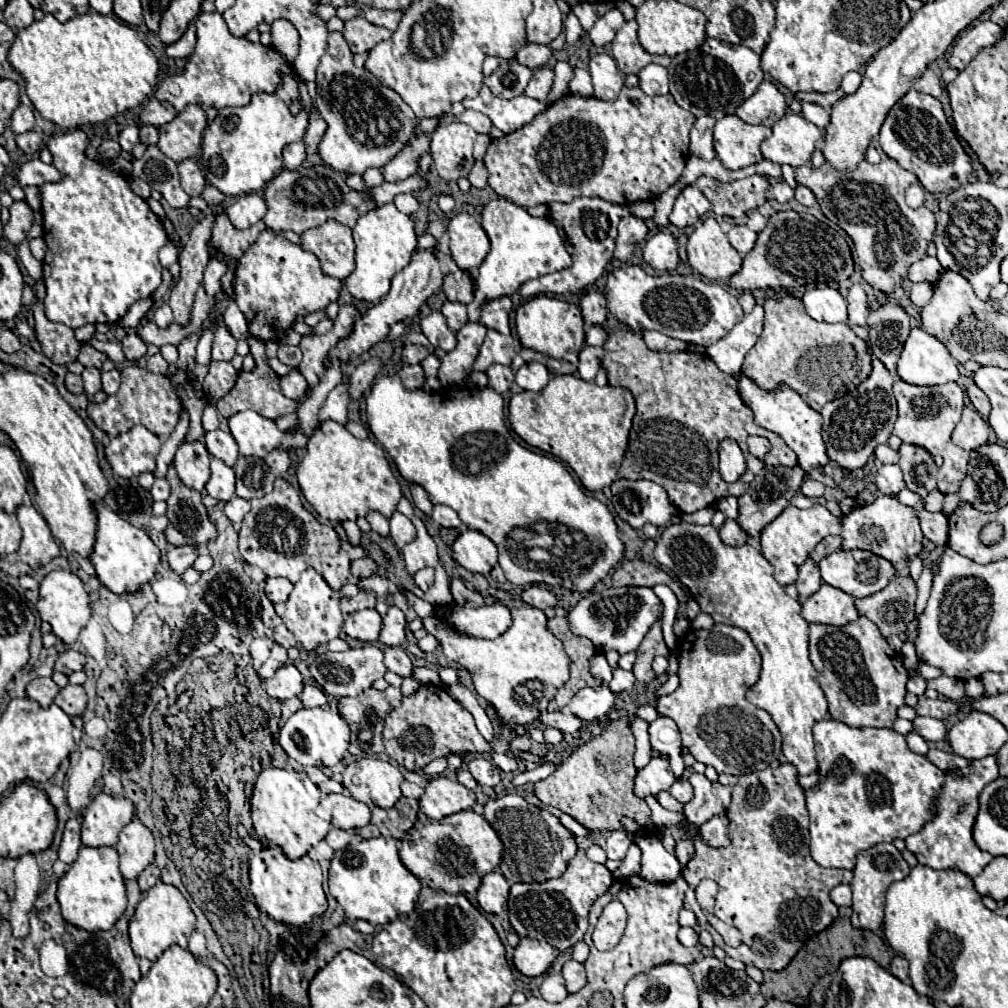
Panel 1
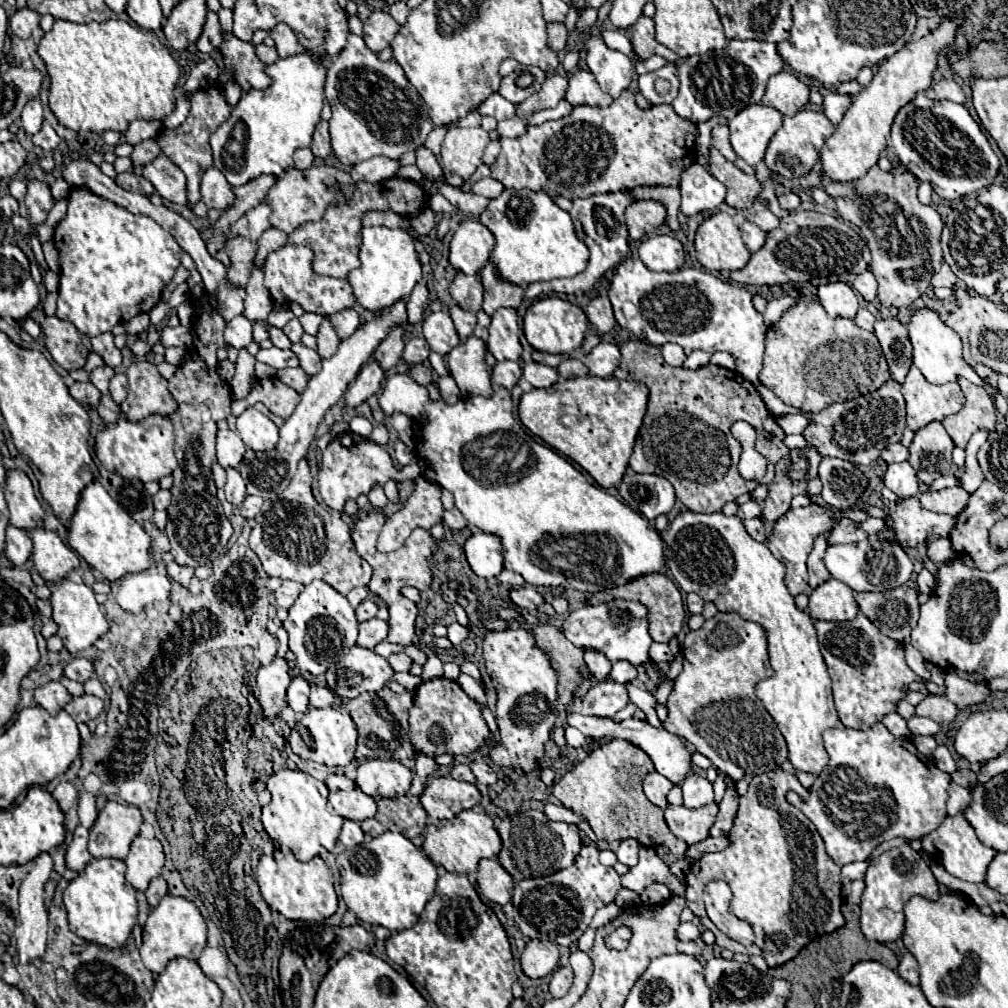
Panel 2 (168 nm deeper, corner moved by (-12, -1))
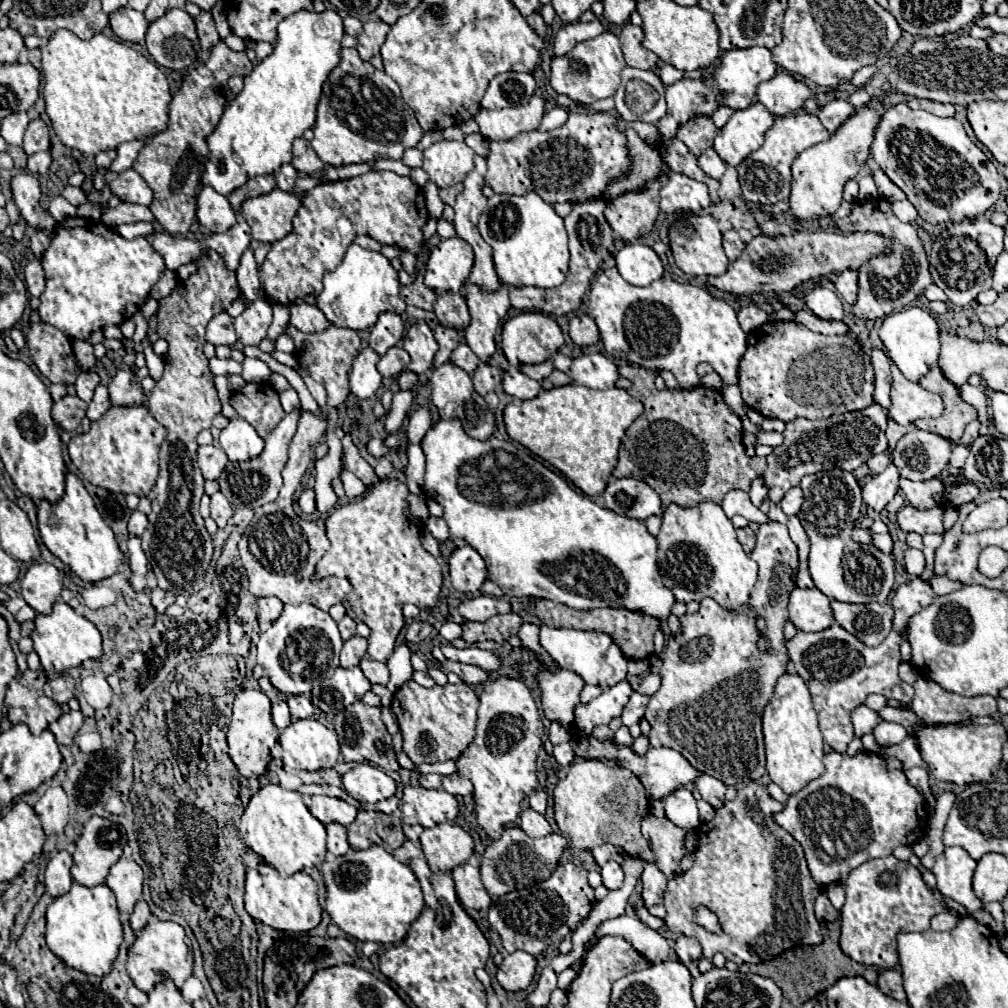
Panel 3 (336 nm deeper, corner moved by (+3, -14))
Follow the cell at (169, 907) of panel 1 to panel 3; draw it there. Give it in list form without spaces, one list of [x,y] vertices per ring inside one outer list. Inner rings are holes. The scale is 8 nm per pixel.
[[[150,920],[144,930],[140,930],[134,946],[128,950],[128,974],[136,988],[142,992],[152,992],[152,988],[160,982],[170,978],[178,988],[182,988],[184,980],[192,974],[192,948],[190,940],[184,934],[184,928],[174,922]]]

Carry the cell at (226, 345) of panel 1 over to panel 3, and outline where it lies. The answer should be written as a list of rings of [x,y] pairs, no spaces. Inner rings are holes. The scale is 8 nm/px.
[[[220,312],[216,314],[206,328],[206,340],[212,342],[214,346],[218,344],[226,344],[226,346],[234,346],[236,344],[236,332],[232,328],[234,318],[228,316],[228,312]]]

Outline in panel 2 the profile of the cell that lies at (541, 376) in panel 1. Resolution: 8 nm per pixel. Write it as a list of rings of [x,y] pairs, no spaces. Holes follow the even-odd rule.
[[[535,361],[523,365],[523,377],[537,389],[553,387],[557,383],[557,379],[559,379],[555,367],[549,367],[549,365],[543,365],[543,363],[535,363]]]

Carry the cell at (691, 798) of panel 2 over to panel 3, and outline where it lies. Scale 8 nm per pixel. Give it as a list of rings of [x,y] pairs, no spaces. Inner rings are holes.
[[[678,788],[672,794],[668,794],[664,798],[664,806],[666,806],[666,816],[668,820],[672,820],[676,826],[692,832],[700,826],[698,820],[698,808],[696,808],[696,800],[692,796],[690,790],[686,788]]]

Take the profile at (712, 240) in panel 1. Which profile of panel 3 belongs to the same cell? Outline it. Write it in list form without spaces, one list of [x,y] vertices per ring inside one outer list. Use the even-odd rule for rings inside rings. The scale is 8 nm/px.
[[[710,214],[680,216],[670,226],[668,236],[670,236],[670,250],[674,254],[674,262],[682,272],[686,272],[690,276],[720,276],[726,272],[730,262],[722,248],[722,234],[718,230],[718,222]]]

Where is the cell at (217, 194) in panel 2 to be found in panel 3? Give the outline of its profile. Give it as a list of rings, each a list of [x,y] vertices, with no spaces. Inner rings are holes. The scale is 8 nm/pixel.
[[[202,188],[200,196],[198,196],[198,222],[202,226],[206,226],[208,230],[212,230],[214,234],[218,232],[226,232],[228,228],[232,228],[238,220],[236,220],[236,212],[230,206],[228,198],[218,194],[214,188]]]

